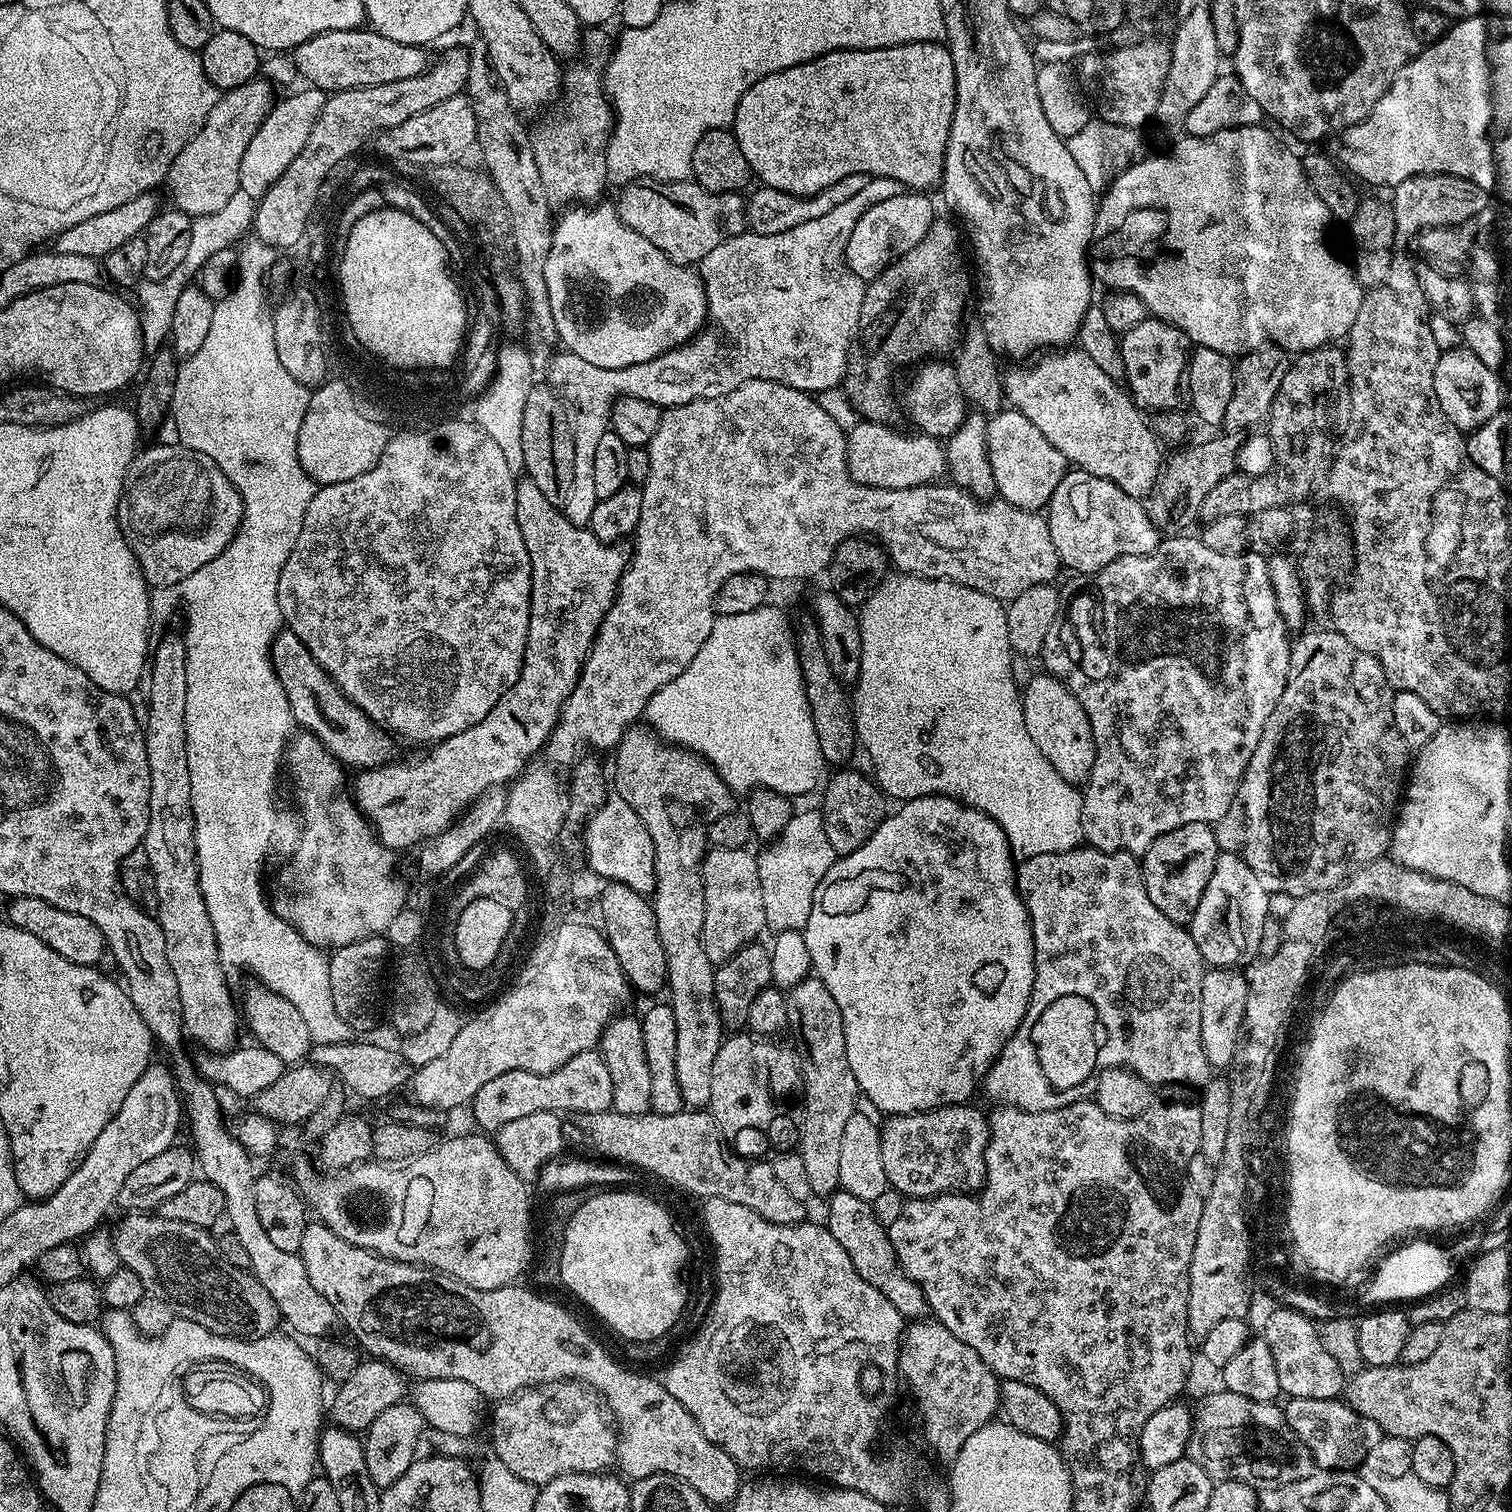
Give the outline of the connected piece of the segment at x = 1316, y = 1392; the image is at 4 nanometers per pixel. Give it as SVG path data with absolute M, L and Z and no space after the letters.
M1276 1306L1264 1320L1262 1339L1270 1346L1270 1354L1274 1354L1278 1386L1285 1397L1335 1400L1343 1393L1346 1373L1322 1347L1320 1329L1311 1317L1294 1309Z

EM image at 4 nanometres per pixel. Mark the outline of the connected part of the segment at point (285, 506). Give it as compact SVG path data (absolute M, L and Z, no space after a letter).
M249 238L244 245L239 245L236 254L236 271L238 275L234 280L234 287L226 298L216 301L214 318L210 325L210 334L206 334L206 342L202 342L202 350L198 354L187 357L180 364L178 378L174 382L174 394L172 395L172 407L170 409L170 420L176 423L175 439L181 445L190 450L198 450L198 454L206 454L206 458L214 458L214 462L230 478L230 482L238 490L238 494L244 503L244 516L240 519L240 528L236 532L236 537L210 562L202 566L202 570L194 570L190 578L186 578L180 584L171 584L168 588L152 588L150 599L152 601L152 623L159 626L164 624L176 612L180 600L184 603L184 612L188 615L188 625L182 628L184 645L186 646L186 762L190 762L190 802L192 803L192 825L194 826L194 842L196 843L196 865L198 866L198 878L202 898L205 900L206 910L209 911L210 922L213 923L214 938L217 939L217 950L220 952L220 961L224 966L230 964L245 964L254 975L257 981L262 982L263 987L271 992L277 992L284 1000L289 1000L291 1005L298 1010L307 1022L311 1031L319 1036L319 1039L328 1043L342 1043L350 1037L351 1025L341 1018L334 1009L333 994L330 989L330 966L328 965L330 956L323 948L316 948L294 926L281 916L276 915L273 905L264 897L264 884L260 879L264 876L264 863L268 860L271 852L291 853L296 846L296 841L300 839L300 821L297 813L291 807L280 808L276 801L276 775L281 775L284 750L288 746L288 741L294 735L294 721L290 702L286 702L286 690L282 690L282 682L278 682L278 674L274 674L272 665L272 640L276 633L281 631L282 617L278 606L278 578L282 574L282 566L286 558L290 558L290 550L294 550L294 542L298 542L298 534L302 534L302 518L306 518L306 506L314 498L318 487L316 481L311 480L302 470L298 460L298 432L302 430L302 420L306 418L308 409L308 398L310 395L309 385L298 382L298 378L292 377L282 366L278 358L278 350L274 350L274 326L272 325L272 312L267 306L268 294L266 291L266 273L277 263L277 249L271 248L266 242Z

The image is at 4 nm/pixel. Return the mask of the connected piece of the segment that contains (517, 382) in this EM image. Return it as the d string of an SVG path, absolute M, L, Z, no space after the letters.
M506 344L497 349L496 371L487 389L475 397L471 417L483 432L494 438L502 452L508 457L507 465L518 472L523 469L524 460L520 455L523 407L526 406L526 397L532 385L523 374L528 371L528 365L534 362L533 355L518 344Z

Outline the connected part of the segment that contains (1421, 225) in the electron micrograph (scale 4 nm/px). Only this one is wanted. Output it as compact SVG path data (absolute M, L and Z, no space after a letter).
M1437 172L1406 178L1406 182L1398 182L1391 192L1390 203L1396 219L1396 234L1400 238L1415 237L1428 228L1451 229L1453 226L1463 226L1467 220L1474 218L1474 214L1490 204L1490 194L1482 186L1466 178Z

